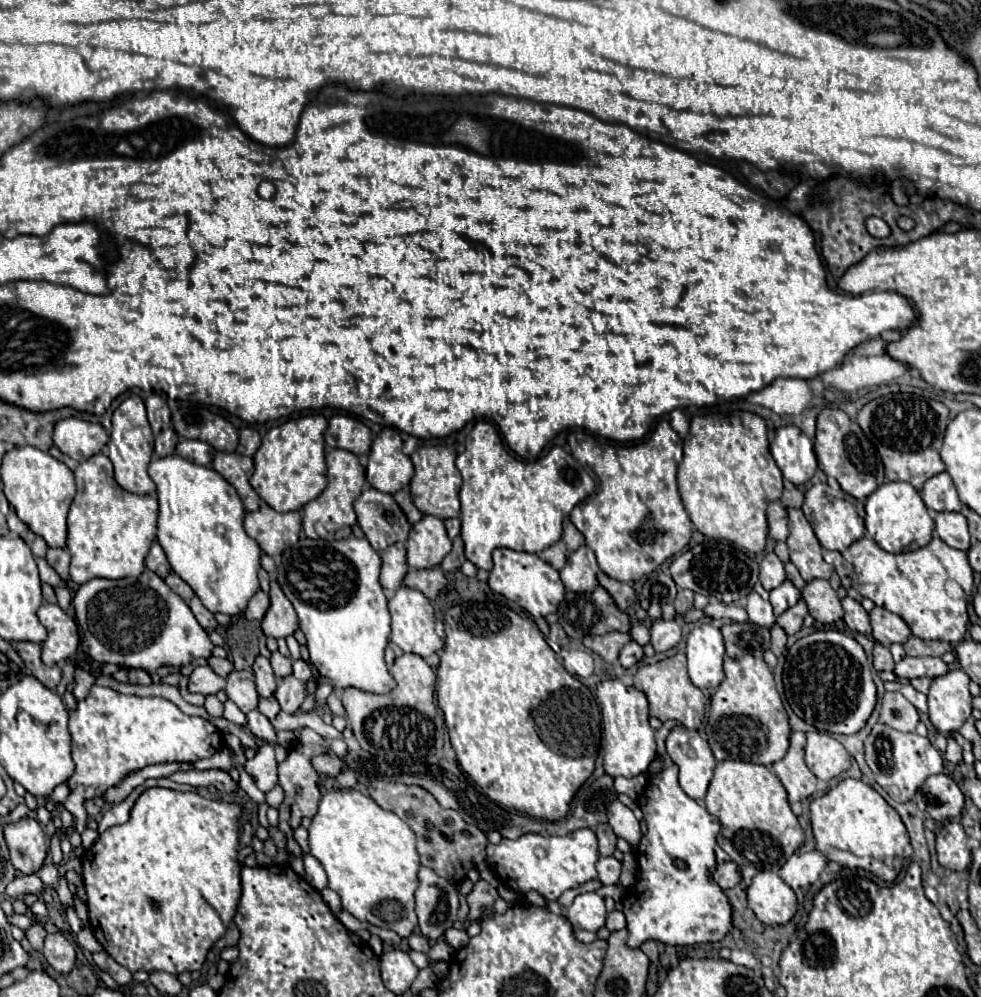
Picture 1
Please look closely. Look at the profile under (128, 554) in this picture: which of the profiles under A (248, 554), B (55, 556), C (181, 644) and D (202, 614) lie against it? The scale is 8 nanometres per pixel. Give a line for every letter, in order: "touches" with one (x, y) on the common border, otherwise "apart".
A: touches (157, 516)
B: touches (69, 562)
C: touches (113, 578)
D: apart

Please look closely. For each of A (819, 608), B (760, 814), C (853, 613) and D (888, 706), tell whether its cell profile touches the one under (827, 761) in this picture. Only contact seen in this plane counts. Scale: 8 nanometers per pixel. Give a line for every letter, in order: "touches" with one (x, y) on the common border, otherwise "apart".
A: apart
B: apart
C: apart
D: apart

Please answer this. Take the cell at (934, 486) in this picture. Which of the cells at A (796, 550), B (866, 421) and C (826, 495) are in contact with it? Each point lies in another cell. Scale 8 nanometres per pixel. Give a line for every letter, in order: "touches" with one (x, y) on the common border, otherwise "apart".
A: apart
B: touches (931, 477)
C: apart

